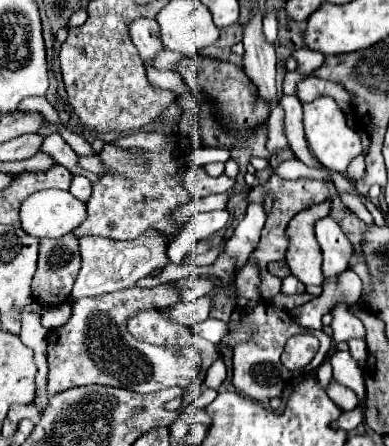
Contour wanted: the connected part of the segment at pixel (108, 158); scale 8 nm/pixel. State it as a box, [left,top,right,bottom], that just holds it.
[73,143,191,241]

